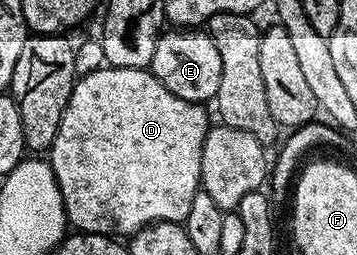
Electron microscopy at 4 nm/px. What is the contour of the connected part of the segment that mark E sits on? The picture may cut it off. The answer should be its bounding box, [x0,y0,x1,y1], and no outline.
[148,32,222,103]

